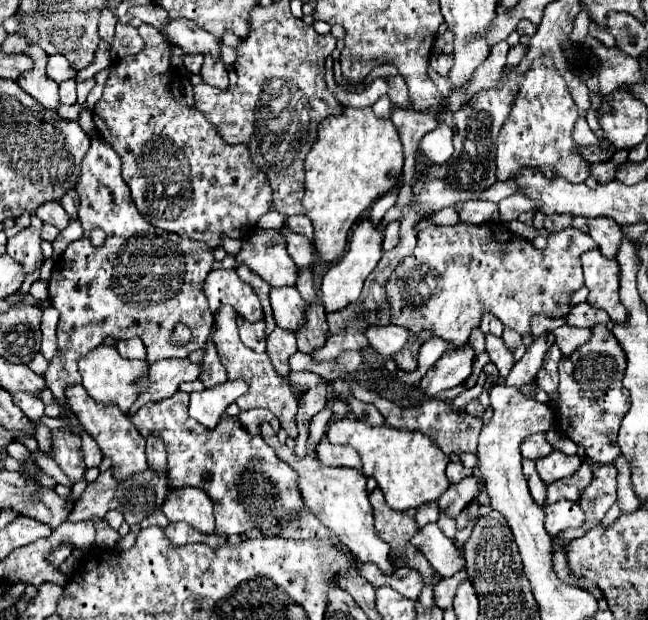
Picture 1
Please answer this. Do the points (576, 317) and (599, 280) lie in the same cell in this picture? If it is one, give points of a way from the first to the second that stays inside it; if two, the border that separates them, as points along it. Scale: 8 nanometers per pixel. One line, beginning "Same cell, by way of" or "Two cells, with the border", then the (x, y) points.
Two cells, with the border (587, 302), (591, 306), (593, 306), (593, 308), (601, 309), (602, 311), (607, 312), (607, 314), (609, 314), (610, 316), (611, 324)

